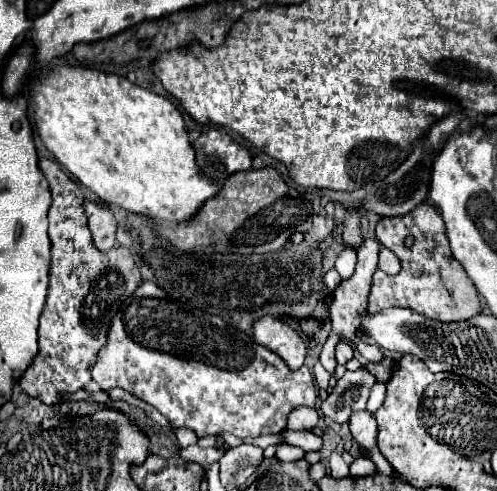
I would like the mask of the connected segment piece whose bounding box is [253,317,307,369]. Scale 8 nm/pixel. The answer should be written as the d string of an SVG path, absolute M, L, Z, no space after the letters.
M259 317L253 323L253 339L277 353L289 369L299 369L305 361L305 343L297 331L275 317Z

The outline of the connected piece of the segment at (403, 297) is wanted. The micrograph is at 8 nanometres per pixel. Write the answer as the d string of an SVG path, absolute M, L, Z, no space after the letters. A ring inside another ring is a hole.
M427 201L417 205L403 217L381 217L375 229L379 243L391 249L401 261L401 273L391 277L383 271L375 271L369 313L377 313L385 307L409 307L437 321L465 321L481 313L481 301L475 285L469 281L463 265L453 257L445 235L445 223L433 205ZM405 237L413 237L415 243L405 247Z

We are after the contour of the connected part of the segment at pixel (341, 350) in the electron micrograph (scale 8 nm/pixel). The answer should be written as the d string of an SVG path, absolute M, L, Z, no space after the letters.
M339 341L337 343L337 363L339 365L345 365L349 359L353 359L353 355L355 355L355 349L353 349L353 345L351 343L347 343L347 341Z

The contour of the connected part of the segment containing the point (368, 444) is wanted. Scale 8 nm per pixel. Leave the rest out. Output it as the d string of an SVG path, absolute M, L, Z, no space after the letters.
M357 411L349 419L349 427L353 433L353 439L367 451L367 457L377 465L377 473L393 475L393 467L387 463L387 459L377 449L377 425L375 417L369 411Z

